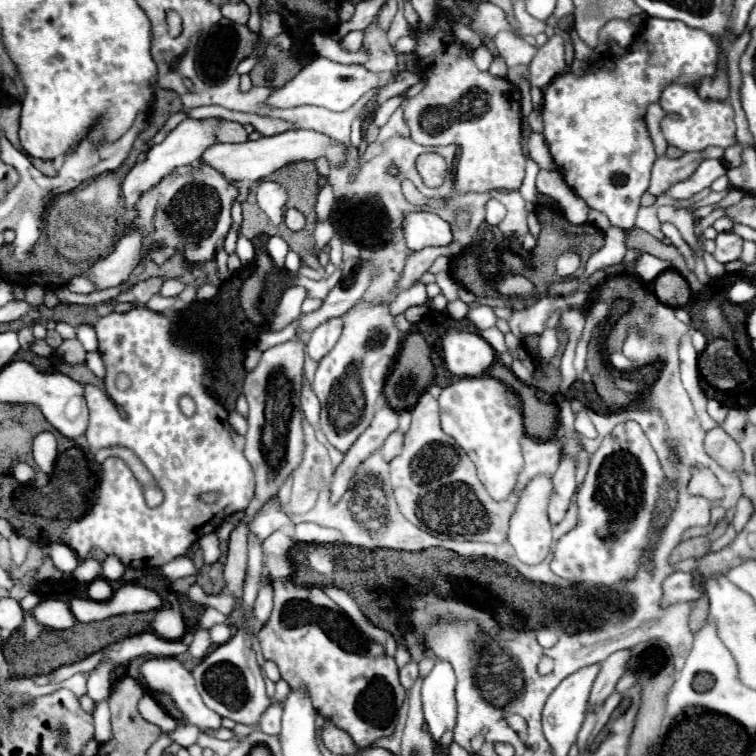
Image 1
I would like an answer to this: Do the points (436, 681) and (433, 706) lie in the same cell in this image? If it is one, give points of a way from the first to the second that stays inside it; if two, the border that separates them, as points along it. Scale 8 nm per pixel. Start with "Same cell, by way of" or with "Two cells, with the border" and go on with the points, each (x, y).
Same cell, by way of (431, 694)

